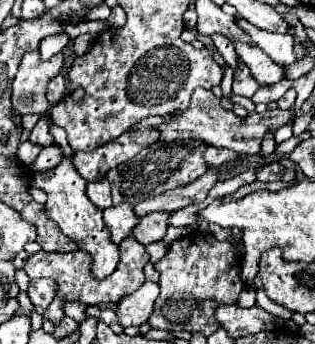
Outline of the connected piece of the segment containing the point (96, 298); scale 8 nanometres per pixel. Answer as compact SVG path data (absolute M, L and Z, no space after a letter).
M127 237L121 245L121 259L117 269L107 277L107 279L95 279L95 275L91 275L91 255L87 257L85 251L73 251L73 253L47 253L47 251L39 251L35 255L31 255L25 263L25 273L35 279L35 277L51 277L57 281L59 291L55 301L47 307L45 317L49 317L53 321L53 325L59 323L63 315L63 303L65 301L81 301L81 303L89 303L89 305L97 305L97 303L117 303L123 295L133 293L137 287L143 285L145 275L143 275L143 267L149 261L149 255L145 251L145 247L135 241L133 237Z

